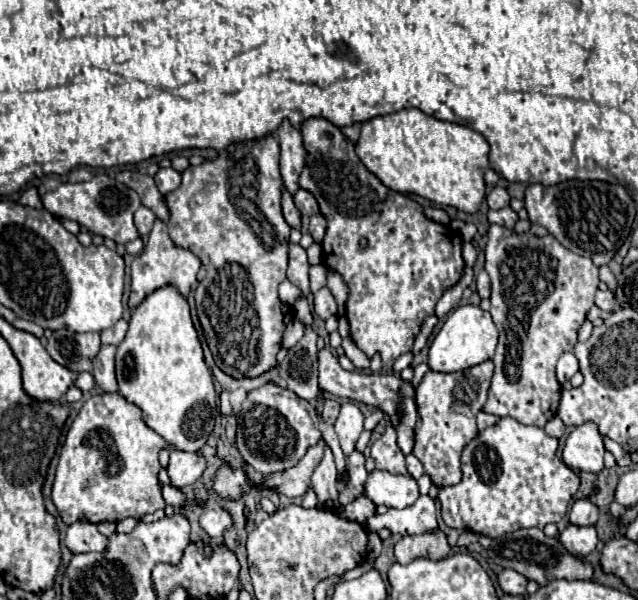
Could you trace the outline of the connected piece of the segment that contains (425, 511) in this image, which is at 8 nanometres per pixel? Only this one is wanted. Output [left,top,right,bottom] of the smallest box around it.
[366,494,436,534]

